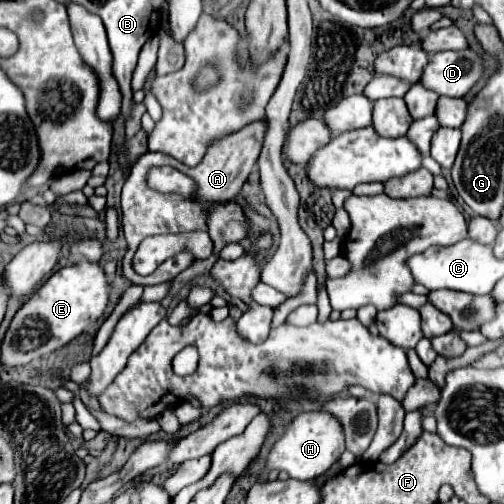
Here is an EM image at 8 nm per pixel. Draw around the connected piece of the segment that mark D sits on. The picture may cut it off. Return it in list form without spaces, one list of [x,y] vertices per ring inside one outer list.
[[[443,51],[429,57],[419,83],[445,97],[463,97],[481,77],[483,59],[471,51]]]

